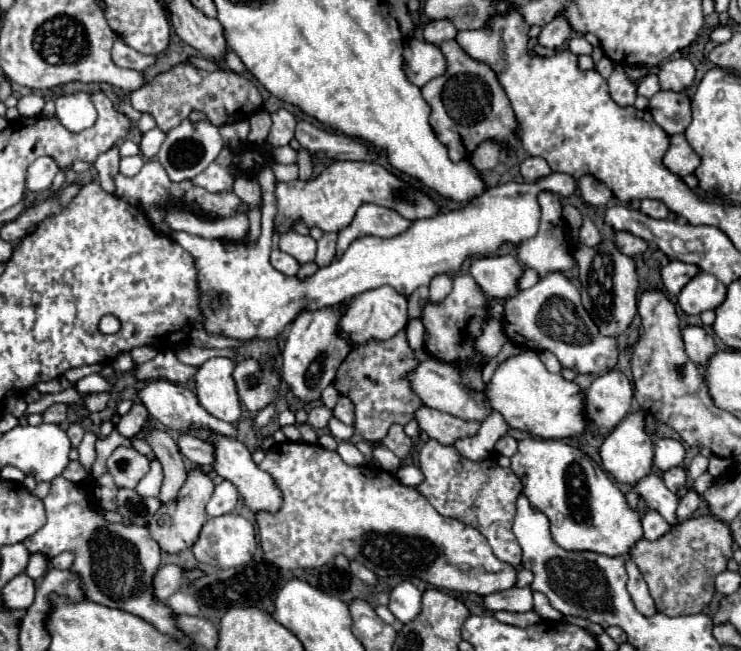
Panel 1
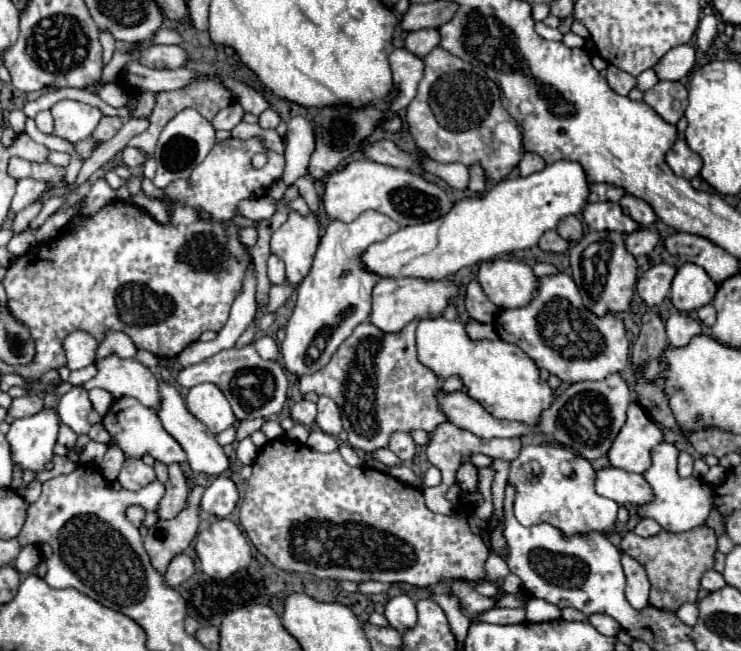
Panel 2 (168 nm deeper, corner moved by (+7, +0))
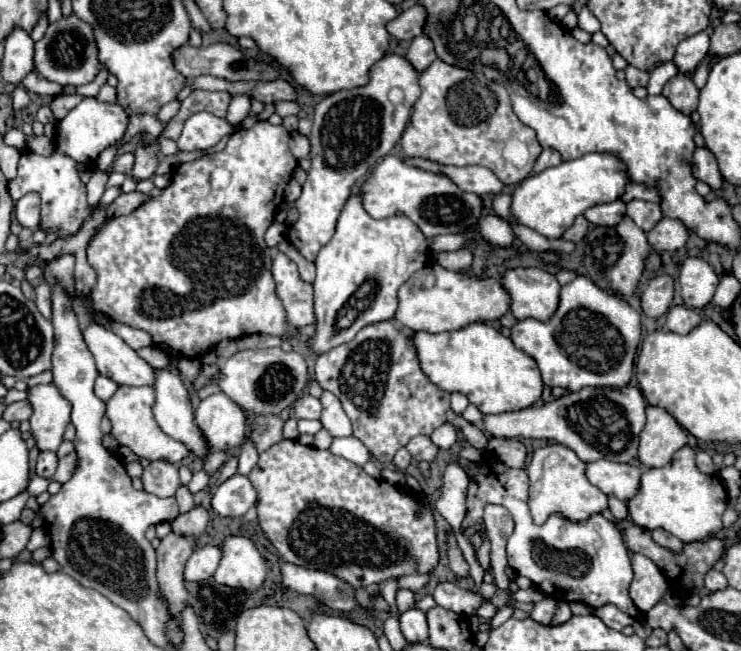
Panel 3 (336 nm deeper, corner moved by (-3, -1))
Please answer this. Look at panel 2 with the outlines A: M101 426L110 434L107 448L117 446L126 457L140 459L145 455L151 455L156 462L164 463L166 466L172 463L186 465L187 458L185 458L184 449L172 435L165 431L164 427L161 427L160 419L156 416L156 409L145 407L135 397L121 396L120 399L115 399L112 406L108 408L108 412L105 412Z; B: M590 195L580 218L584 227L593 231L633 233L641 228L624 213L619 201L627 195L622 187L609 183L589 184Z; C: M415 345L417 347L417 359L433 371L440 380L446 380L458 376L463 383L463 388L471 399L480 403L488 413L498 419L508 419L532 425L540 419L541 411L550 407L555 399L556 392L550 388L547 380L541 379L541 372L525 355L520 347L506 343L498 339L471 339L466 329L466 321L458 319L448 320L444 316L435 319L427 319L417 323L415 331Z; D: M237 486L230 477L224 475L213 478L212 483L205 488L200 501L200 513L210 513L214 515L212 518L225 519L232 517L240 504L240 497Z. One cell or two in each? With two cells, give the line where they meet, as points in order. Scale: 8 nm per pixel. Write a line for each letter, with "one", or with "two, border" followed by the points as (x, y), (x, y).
A: one
B: two, border (587, 203), (604, 200), (618, 203)
C: one
D: one

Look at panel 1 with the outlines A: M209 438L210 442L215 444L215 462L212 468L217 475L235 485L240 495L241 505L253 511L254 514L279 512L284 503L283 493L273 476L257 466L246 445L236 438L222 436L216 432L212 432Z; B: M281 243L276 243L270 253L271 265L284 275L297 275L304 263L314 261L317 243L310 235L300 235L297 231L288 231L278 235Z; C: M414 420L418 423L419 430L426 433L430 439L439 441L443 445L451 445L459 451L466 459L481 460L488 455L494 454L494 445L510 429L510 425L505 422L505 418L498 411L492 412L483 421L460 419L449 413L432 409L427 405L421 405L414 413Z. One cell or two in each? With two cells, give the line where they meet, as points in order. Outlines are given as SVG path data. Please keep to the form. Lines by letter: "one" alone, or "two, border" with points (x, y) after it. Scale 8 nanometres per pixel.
A: one
B: two, border (275, 246), (290, 254), (301, 265)
C: two, border (482, 421), (475, 434), (459, 437), (453, 445)

